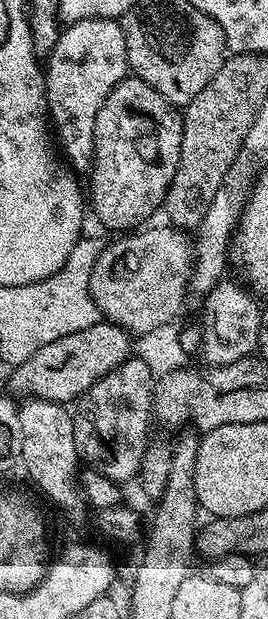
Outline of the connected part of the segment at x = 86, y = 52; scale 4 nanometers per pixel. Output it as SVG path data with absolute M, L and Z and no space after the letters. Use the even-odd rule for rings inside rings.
M112 17L69 22L59 32L56 47L45 62L44 76L46 107L57 144L71 170L89 170L94 159L96 111L100 111L104 99L108 99L112 87L128 76L121 24Z

